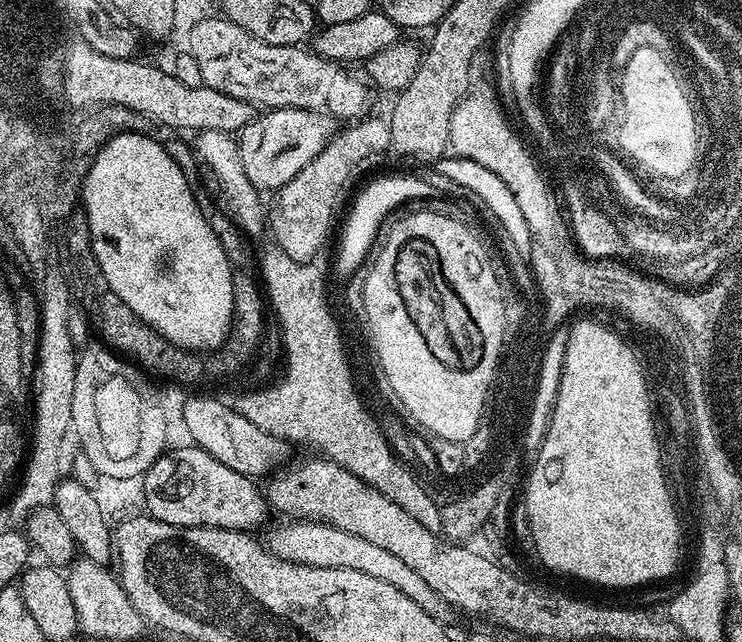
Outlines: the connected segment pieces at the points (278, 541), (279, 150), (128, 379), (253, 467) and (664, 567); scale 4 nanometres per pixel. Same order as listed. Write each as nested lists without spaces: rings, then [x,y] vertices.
[[[300,518],[295,522],[284,523],[288,524],[280,524],[277,528],[267,529],[269,532],[266,547],[278,558],[310,566],[362,570],[362,574],[370,574],[382,582],[390,582],[394,590],[402,590],[402,594],[406,594],[410,602],[418,602],[418,606],[422,606],[422,610],[426,610],[430,618],[439,620],[445,626],[451,625],[452,614],[454,614],[453,606],[441,598],[416,571],[410,570],[410,566],[406,566],[402,558],[390,554],[390,550],[374,542],[366,542],[366,538],[358,538],[358,534],[346,534],[346,530],[338,530],[329,524],[321,524],[318,520]]]
[[[273,108],[263,111],[238,133],[237,144],[247,178],[261,192],[279,191],[323,150],[337,128],[337,121],[332,116],[305,108]]]
[[[103,342],[95,343],[84,344],[76,358],[71,431],[80,439],[79,451],[90,458],[101,476],[116,479],[143,477],[148,467],[163,456],[169,447],[168,400],[158,385],[151,384],[156,382],[149,379],[131,359],[125,358]]]
[[[192,396],[185,402],[184,428],[195,447],[205,448],[211,456],[218,458],[218,462],[249,478],[267,477],[289,459],[288,441],[266,434],[266,430],[258,430],[258,426],[254,426],[250,418],[242,418],[242,414],[238,414],[231,403],[223,404],[212,396]]]
[[[580,320],[576,325],[568,328],[568,341],[565,348],[564,369],[561,370],[560,389],[557,392],[556,404],[553,406],[551,420],[548,424],[548,431],[541,442],[538,452],[535,453],[536,461],[532,464],[532,473],[528,476],[528,489],[524,492],[522,507],[528,514],[528,521],[532,527],[532,544],[536,552],[540,555],[540,560],[548,568],[553,568],[556,572],[561,572],[564,576],[577,576],[580,580],[589,580],[592,584],[601,584],[604,588],[632,588],[635,584],[648,584],[651,580],[664,580],[676,568],[676,563],[682,560],[682,553],[676,549],[676,524],[679,520],[672,520],[672,504],[668,504],[668,492],[664,492],[664,475],[666,475],[665,460],[656,460],[656,440],[652,440],[652,420],[648,416],[648,396],[644,396],[644,380],[640,380],[640,368],[636,368],[641,357],[630,345],[624,341],[625,337],[621,333],[615,332],[607,323],[595,324],[592,320]]]

